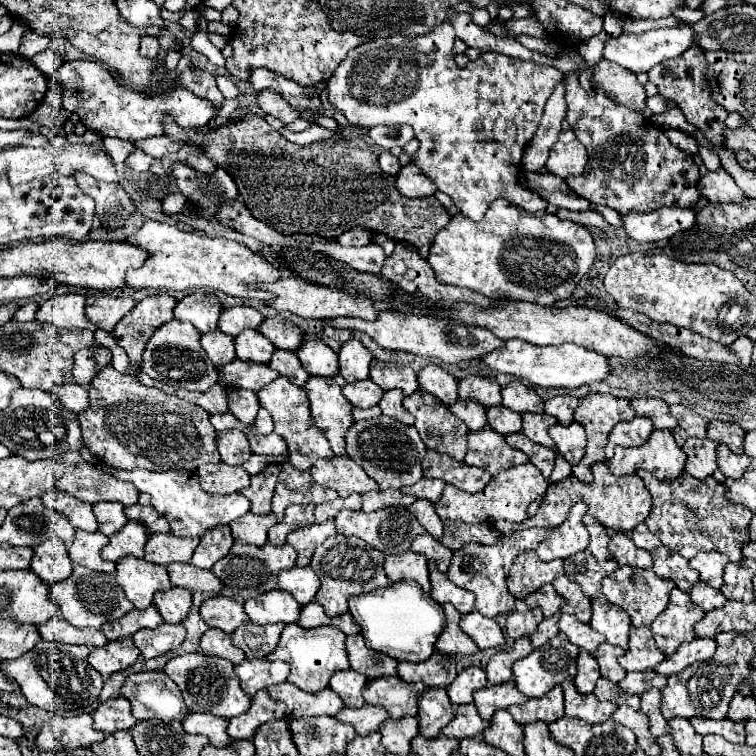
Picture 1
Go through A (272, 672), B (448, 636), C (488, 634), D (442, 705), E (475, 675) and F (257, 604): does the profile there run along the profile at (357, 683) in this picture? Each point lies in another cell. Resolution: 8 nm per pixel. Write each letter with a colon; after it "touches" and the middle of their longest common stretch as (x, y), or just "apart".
A: apart
B: apart
C: apart
D: apart
E: apart
F: apart

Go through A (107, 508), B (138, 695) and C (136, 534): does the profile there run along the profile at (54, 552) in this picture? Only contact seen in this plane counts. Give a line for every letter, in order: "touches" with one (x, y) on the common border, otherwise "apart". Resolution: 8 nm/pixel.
A: apart
B: apart
C: apart

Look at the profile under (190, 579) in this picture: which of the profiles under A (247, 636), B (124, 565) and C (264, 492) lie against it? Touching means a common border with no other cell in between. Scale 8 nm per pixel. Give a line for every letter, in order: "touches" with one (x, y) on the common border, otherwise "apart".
A: apart
B: touches (169, 577)
C: apart

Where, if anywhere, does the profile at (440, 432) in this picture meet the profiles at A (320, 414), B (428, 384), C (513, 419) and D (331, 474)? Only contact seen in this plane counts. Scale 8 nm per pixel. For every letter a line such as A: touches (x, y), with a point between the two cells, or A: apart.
A: apart
B: touches (434, 396)
C: apart
D: apart

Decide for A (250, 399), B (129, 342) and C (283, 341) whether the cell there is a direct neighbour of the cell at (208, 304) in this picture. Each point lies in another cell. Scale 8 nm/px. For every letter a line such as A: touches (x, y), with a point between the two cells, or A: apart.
A: apart
B: touches (173, 310)
C: apart

